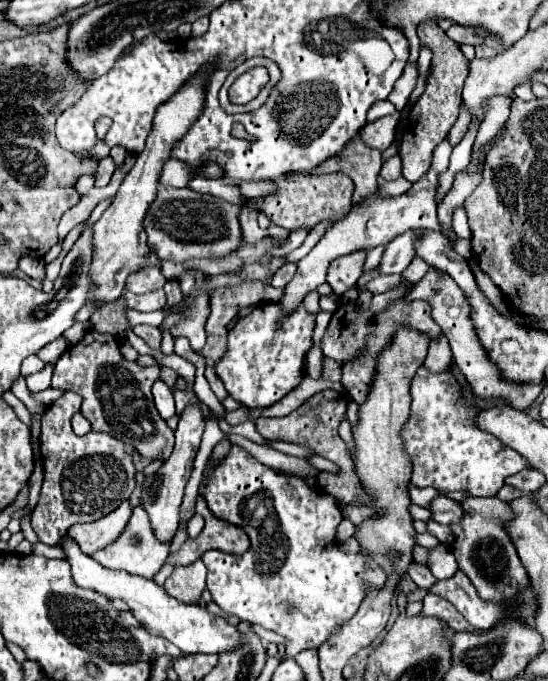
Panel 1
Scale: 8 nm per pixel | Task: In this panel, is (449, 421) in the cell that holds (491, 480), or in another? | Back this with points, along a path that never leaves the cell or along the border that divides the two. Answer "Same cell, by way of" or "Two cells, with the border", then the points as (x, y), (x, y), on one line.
Same cell, by way of (478, 467), (475, 437), (455, 430)

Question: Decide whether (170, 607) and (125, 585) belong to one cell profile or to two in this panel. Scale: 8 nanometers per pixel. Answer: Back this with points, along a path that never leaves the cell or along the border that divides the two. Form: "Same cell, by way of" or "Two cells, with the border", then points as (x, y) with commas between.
Same cell, by way of (147, 593)

